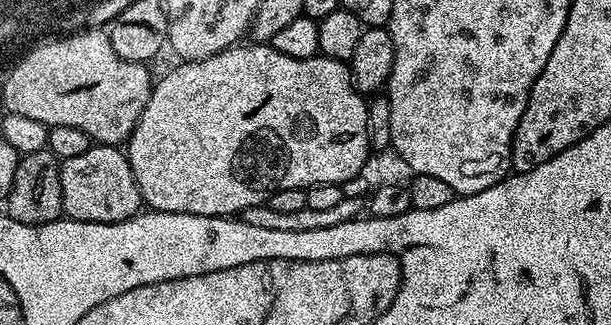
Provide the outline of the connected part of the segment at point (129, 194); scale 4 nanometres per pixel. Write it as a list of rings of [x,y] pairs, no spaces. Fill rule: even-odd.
[[[90,144],[83,155],[60,162],[63,213],[70,221],[119,223],[142,212],[141,192],[135,183],[128,156],[116,145]]]

